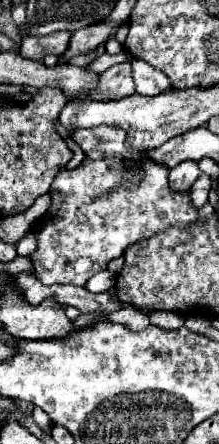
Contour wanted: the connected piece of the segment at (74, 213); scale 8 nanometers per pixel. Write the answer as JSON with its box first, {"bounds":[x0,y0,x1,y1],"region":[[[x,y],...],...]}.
{"bounds":[30,128,198,286],"region":[[[74,128],[70,136],[84,150],[84,160],[74,170],[60,170],[50,186],[52,202],[48,212],[54,216],[44,216],[40,220],[38,248],[30,256],[36,268],[36,278],[42,284],[84,286],[90,276],[106,270],[110,260],[120,258],[130,244],[150,238],[170,226],[186,228],[198,218],[198,210],[194,204],[190,204],[190,192],[186,192],[186,196],[178,196],[178,192],[172,194],[168,184],[170,170],[162,168],[162,164],[154,164],[152,160],[142,160],[146,152],[134,152],[126,148],[126,132],[120,128]]]}

